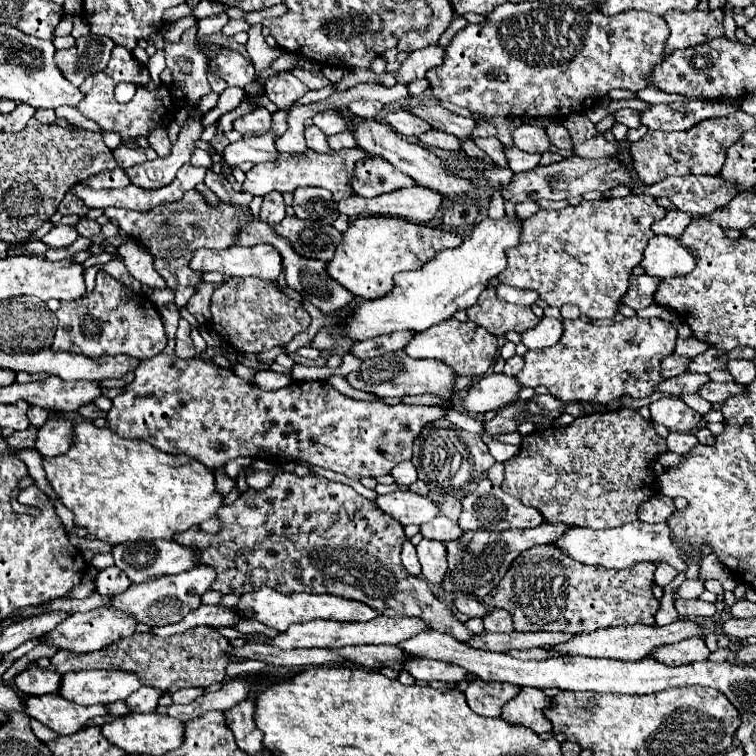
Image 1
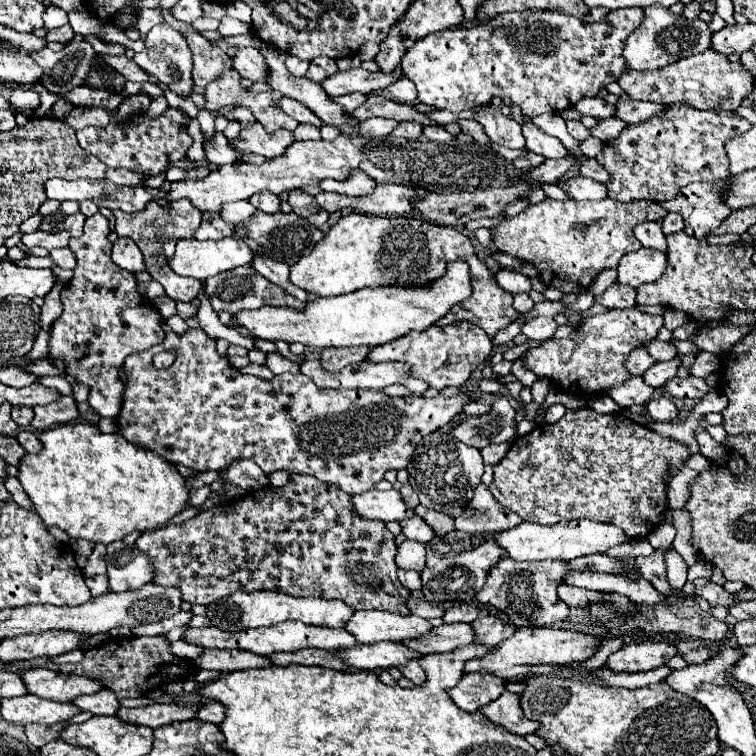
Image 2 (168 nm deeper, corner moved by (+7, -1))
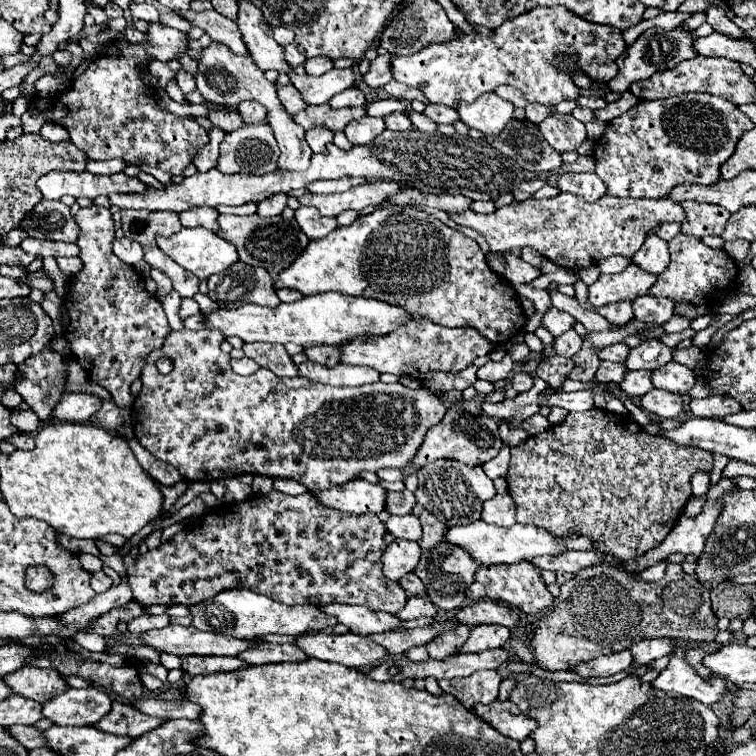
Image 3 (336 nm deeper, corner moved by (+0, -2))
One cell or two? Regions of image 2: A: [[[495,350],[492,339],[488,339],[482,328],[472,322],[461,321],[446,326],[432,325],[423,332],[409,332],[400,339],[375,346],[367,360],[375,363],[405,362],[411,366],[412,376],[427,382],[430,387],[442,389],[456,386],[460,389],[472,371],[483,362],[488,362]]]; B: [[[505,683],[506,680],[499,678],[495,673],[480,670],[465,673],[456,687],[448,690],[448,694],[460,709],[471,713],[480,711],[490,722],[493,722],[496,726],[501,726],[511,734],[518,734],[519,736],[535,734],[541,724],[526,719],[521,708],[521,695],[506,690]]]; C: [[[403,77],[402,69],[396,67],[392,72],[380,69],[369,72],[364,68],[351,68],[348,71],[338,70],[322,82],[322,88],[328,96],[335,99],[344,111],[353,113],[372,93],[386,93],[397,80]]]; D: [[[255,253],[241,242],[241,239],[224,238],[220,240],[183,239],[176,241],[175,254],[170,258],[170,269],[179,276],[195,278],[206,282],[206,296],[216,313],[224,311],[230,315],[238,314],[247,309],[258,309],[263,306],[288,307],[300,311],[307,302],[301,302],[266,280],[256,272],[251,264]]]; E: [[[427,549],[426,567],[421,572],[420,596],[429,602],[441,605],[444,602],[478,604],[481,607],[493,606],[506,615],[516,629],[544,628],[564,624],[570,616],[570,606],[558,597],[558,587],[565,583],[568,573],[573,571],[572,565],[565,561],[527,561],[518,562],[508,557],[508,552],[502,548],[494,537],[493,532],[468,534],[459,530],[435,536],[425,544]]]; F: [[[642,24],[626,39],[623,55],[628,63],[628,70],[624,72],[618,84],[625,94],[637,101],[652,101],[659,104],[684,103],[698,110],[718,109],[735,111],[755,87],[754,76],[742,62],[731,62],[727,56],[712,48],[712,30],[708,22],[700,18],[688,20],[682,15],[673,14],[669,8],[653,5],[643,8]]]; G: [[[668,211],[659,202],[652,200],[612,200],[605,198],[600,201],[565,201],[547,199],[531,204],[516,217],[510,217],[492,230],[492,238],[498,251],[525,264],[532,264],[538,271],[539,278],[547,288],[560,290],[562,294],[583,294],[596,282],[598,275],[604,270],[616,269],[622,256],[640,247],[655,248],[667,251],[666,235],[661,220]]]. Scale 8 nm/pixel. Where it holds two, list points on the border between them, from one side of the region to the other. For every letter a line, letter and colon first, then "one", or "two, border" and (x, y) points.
A: one
B: two, border (505, 689), (498, 697), (479, 710)
C: two, border (367, 96), (356, 91), (341, 95), (335, 99)
D: two, border (250, 265), (240, 265), (226, 271), (221, 271), (204, 281)
E: two, border (508, 557), (501, 559), (490, 569), (482, 587), (475, 594), (477, 603)
F: two, border (711, 47), (697, 54), (676, 59), (659, 68), (629, 69)
G: two, border (660, 221), (641, 221), (632, 230), (641, 246)

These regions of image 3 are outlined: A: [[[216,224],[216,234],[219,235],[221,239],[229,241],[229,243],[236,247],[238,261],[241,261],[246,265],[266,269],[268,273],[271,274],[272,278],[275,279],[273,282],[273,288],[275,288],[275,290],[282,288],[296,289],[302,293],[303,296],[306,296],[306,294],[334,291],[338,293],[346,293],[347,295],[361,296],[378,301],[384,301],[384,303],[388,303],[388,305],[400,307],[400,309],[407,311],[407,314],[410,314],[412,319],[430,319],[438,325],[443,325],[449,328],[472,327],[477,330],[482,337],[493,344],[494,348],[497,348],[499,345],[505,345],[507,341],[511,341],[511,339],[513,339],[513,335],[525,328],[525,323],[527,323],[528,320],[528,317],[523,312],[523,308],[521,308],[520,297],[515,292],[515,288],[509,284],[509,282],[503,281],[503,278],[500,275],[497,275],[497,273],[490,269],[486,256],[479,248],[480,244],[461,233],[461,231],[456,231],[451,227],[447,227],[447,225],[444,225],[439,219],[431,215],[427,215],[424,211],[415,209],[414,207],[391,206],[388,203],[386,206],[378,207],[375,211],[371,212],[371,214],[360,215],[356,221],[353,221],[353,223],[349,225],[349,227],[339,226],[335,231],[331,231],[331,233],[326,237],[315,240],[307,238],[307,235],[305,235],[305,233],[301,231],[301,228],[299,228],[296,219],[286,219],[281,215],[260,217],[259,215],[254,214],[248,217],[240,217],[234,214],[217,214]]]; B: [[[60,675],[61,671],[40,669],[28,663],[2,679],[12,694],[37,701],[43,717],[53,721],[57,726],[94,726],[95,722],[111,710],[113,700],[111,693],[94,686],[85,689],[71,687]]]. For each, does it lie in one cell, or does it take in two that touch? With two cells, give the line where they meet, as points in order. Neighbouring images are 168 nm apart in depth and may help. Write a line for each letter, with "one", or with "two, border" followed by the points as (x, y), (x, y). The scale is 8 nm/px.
A: two, border (310, 240), (296, 259), (275, 279)
B: two, border (69, 686), (54, 694), (39, 703)

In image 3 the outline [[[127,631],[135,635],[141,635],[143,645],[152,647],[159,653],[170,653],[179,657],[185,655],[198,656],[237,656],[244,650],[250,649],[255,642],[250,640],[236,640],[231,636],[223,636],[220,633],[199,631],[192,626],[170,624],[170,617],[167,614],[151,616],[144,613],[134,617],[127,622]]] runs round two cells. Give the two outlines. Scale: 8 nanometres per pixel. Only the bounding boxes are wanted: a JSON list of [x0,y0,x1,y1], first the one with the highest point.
[[127,613,170,635],[141,624,255,657]]

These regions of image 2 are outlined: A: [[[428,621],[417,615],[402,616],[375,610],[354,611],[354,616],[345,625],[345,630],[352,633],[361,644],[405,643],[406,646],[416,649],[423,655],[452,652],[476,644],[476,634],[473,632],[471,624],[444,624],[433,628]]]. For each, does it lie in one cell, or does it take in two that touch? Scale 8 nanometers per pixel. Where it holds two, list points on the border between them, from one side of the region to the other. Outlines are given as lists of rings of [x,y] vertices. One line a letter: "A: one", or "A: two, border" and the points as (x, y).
A: two, border (432, 627), (425, 637), (416, 638), (405, 643)

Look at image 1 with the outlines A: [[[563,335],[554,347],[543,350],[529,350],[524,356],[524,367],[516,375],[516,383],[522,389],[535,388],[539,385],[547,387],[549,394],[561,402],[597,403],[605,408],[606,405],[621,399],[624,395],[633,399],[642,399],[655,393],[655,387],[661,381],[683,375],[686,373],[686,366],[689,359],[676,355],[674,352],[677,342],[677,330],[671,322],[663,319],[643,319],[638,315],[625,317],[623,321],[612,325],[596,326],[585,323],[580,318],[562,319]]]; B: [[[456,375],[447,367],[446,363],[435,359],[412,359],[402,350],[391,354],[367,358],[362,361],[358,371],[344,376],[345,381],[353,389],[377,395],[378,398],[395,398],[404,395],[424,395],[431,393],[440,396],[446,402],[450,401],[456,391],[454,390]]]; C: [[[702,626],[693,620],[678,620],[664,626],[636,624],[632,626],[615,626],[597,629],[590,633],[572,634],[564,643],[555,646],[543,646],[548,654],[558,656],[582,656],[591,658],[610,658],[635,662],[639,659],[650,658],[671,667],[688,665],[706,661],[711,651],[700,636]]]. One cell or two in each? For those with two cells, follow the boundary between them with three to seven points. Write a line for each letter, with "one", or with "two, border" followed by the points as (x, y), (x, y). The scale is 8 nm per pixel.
A: two, border (673, 352), (667, 354), (660, 361), (660, 376), (663, 379)
B: one
C: two, border (699, 636), (694, 635), (683, 638), (679, 642), (668, 642), (659, 645), (650, 655)

